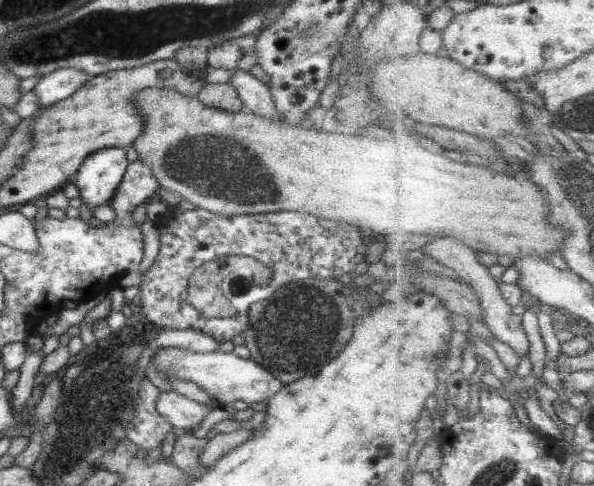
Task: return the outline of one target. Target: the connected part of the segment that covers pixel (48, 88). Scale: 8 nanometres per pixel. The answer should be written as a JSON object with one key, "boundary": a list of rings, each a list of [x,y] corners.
{"boundary":[[[59,68],[41,76],[31,92],[37,96],[39,109],[45,109],[77,93],[89,78],[85,71],[79,72],[77,68]]]}

